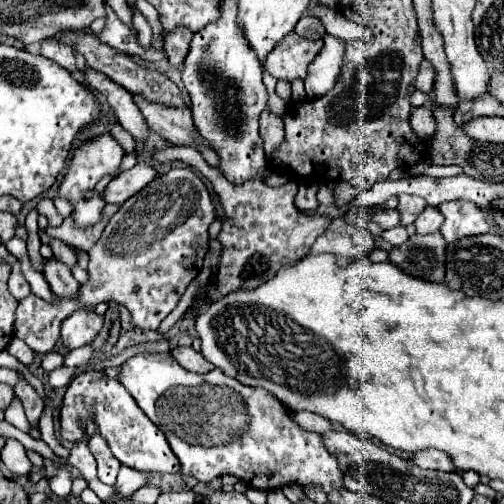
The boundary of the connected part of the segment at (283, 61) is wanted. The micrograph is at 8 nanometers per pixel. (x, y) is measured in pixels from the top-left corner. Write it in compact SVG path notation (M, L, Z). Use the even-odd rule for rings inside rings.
M292 32L274 46L266 58L264 68L278 80L292 82L296 78L304 78L308 64L318 56L322 46L322 40L308 40Z

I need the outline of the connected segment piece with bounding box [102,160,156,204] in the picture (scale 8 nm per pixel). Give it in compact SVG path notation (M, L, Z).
M140 160L132 170L118 174L106 188L104 188L104 202L106 204L122 204L136 192L140 192L150 180L156 178L156 168L150 166L146 160Z

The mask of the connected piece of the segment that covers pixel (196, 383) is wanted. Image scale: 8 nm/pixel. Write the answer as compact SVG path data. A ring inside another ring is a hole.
M168 352L166 354L136 354L122 364L116 380L132 394L136 404L148 414L160 430L164 430L172 452L182 464L182 474L194 476L200 482L210 482L216 476L232 474L244 480L248 486L258 490L272 490L284 484L316 484L324 492L332 488L342 488L340 468L336 466L336 458L324 450L322 436L314 432L306 432L296 426L290 410L276 402L272 394L266 390L240 386L234 378L224 376L220 370L212 370L208 374L196 374L184 370Z

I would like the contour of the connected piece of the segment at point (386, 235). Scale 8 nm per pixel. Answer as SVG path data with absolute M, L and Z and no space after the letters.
M394 226L394 228L390 228L390 230L384 230L384 232L382 232L382 240L390 242L392 246L396 246L396 244L400 244L400 242L406 242L406 240L408 240L406 228Z

